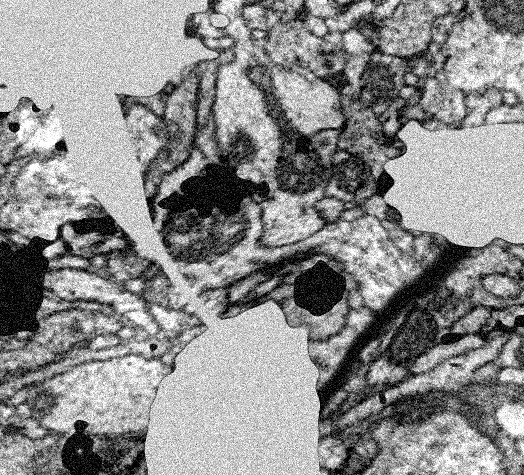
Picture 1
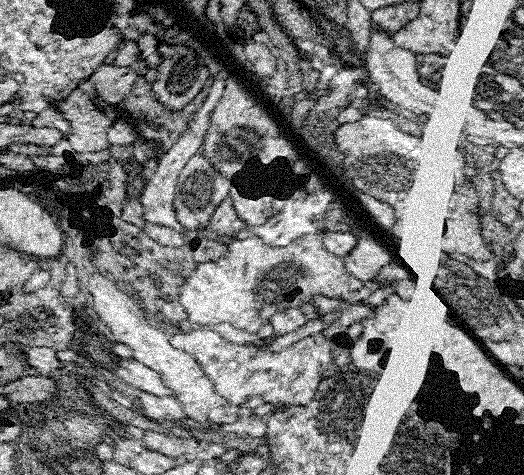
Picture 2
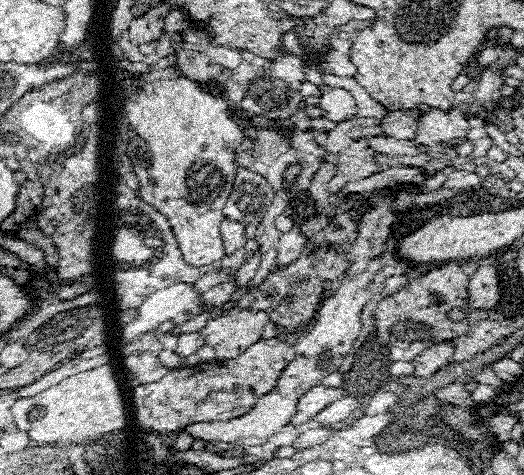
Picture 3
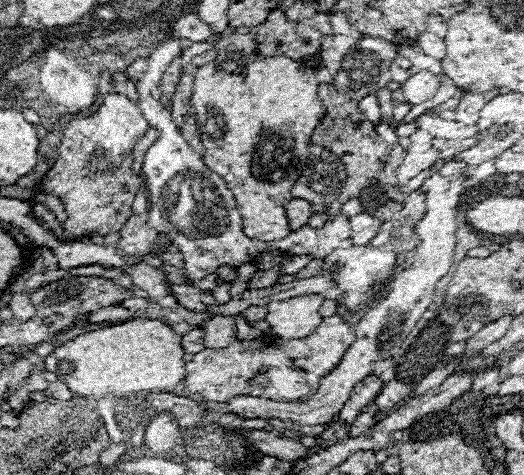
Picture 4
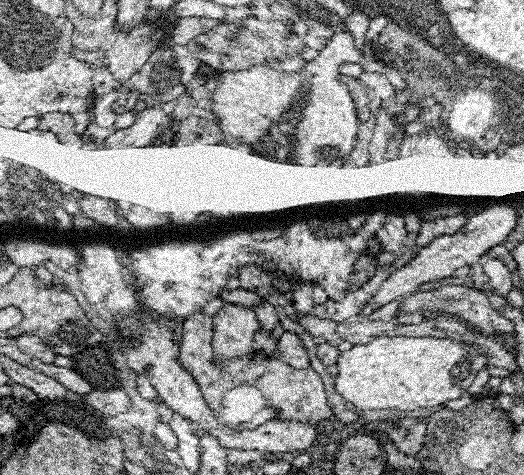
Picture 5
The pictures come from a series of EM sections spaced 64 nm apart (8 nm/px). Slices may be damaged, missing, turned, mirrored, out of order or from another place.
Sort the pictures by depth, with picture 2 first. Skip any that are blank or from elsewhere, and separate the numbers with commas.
2, 3, 4, 1, 5

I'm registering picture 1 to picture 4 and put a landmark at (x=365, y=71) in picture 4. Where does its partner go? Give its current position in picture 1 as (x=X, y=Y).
(x=380, y=87)

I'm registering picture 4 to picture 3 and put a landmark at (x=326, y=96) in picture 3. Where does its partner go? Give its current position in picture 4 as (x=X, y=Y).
(x=411, y=77)

